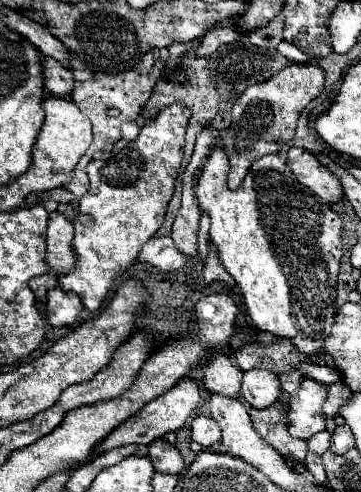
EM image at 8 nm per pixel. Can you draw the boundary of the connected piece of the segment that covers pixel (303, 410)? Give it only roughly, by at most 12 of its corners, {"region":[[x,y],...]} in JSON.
{"region":[[307,377],[289,401],[289,431],[309,439],[325,429],[327,385]]}

